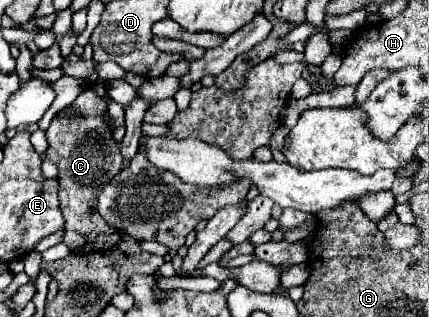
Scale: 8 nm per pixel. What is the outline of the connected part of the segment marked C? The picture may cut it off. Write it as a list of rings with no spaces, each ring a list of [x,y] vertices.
[[[86,88],[68,110],[78,110],[82,116],[70,124],[66,124],[66,118],[60,118],[60,116],[52,120],[50,128],[46,130],[50,148],[42,158],[52,160],[60,170],[58,200],[60,200],[60,212],[64,218],[62,242],[68,246],[68,250],[76,250],[84,246],[86,242],[92,242],[98,234],[116,232],[114,228],[104,226],[94,206],[96,206],[98,194],[102,192],[102,186],[106,186],[122,170],[122,156],[120,156],[118,142],[106,138],[106,124],[102,122],[102,114],[106,114],[108,102],[98,98],[92,88]]]

